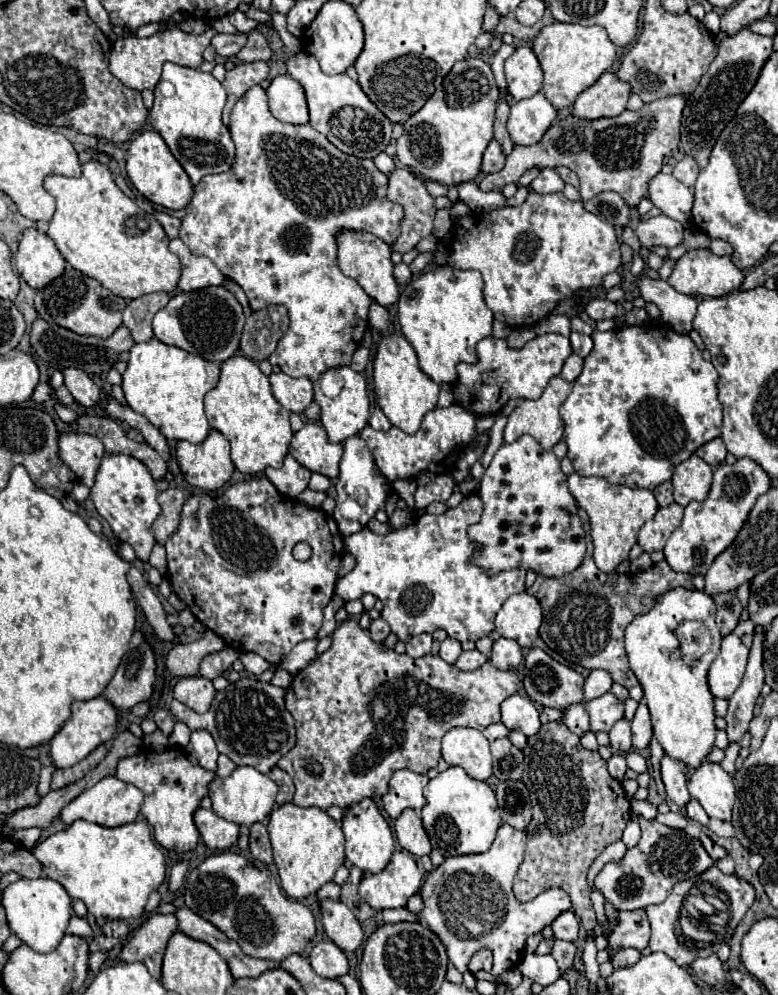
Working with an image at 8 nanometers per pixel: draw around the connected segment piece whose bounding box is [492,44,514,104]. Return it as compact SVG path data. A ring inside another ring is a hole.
M502 44L502 48L494 54L494 60L492 60L492 72L494 72L494 78L502 90L502 96L504 96L504 102L512 104L514 98L508 94L508 88L506 88L506 78L504 78L504 60L514 52L514 46L512 44Z

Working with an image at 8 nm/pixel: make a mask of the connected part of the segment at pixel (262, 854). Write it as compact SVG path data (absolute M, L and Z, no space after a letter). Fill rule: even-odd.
M252 824L250 826L250 852L256 860L264 862L264 864L272 864L272 848L270 848L270 840L268 840L268 832L266 826Z

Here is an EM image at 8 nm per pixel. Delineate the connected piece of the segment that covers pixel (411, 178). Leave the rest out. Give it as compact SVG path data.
M396 168L388 176L388 200L404 208L404 218L400 222L400 236L390 246L394 252L412 250L422 238L432 234L434 222L434 198L424 188L422 180L416 178L408 168Z

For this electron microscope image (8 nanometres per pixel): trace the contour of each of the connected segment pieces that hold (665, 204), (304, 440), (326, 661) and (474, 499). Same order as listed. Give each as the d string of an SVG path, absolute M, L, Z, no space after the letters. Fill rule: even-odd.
M656 174L648 182L648 198L656 208L662 210L662 214L682 222L686 228L690 226L694 194L672 174Z
M308 422L302 430L294 434L288 452L310 472L336 478L338 462L344 450L342 444L328 442L326 430L320 422Z
M342 624L342 632L350 638L332 638L332 646L296 674L290 684L290 694L286 692L286 710L296 720L298 742L278 760L278 768L292 776L296 784L292 802L304 808L350 808L362 798L384 796L388 792L390 776L400 768L426 774L430 768L438 766L440 740L450 728L470 726L484 730L488 724L500 722L500 704L516 694L520 686L514 670L502 672L490 662L474 672L462 672L440 656L428 654L422 658L410 658L408 654L382 650L378 642L364 638L366 632L358 624ZM314 762L322 766L320 774L310 772L310 764Z
M476 494L464 498L456 508L444 514L422 514L416 522L396 528L384 536L364 528L344 538L346 550L356 558L356 568L338 578L336 594L344 600L358 600L362 594L374 594L382 600L382 618L390 624L392 634L400 642L412 636L442 628L448 636L466 642L488 636L494 630L496 612L512 594L524 592L524 570L500 572L488 578L478 566L470 566L468 558L474 552L468 542L466 528L476 524L482 514L482 502Z

